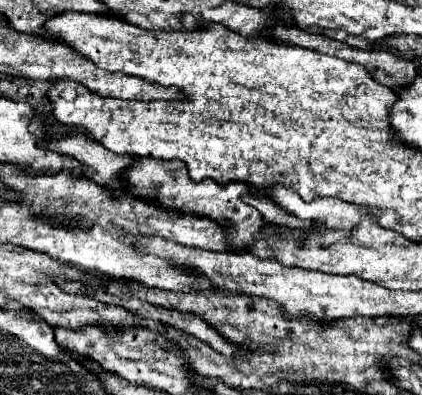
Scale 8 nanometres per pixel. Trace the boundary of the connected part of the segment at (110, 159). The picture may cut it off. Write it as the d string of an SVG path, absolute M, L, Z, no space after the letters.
M83 134L65 136L57 142L53 142L49 148L59 152L59 154L69 154L75 160L79 160L83 172L93 182L97 182L101 186L107 186L107 188L113 188L113 190L123 188L121 172L123 172L123 168L129 166L129 162L131 162L129 156L111 154L99 142L89 140Z

